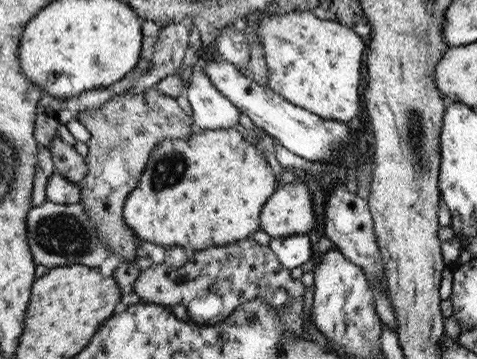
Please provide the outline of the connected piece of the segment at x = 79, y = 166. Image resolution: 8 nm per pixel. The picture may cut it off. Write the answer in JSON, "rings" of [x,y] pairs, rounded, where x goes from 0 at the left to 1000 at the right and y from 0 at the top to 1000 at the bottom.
{"rings":[[[119,382],[107,404],[107,426],[117,482],[136,490],[147,510],[170,518],[184,468],[157,409]]]}

